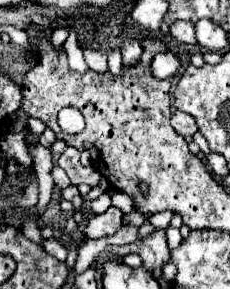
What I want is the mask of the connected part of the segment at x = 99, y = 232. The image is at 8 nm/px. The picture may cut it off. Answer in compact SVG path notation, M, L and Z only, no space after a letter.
M110 206L104 214L92 216L92 218L86 222L84 234L86 234L88 238L104 238L104 236L112 236L112 234L116 234L116 232L120 230L122 218L124 218L122 210Z

